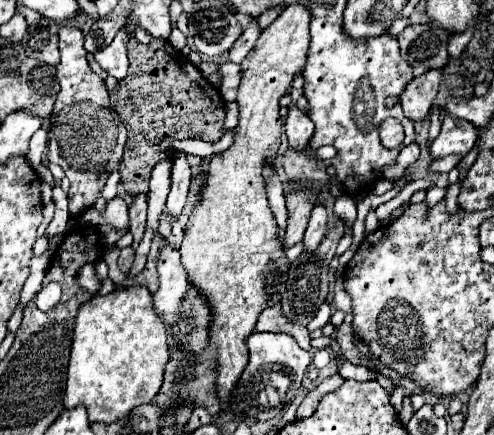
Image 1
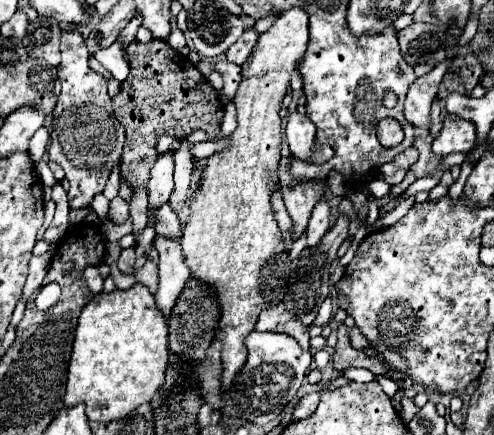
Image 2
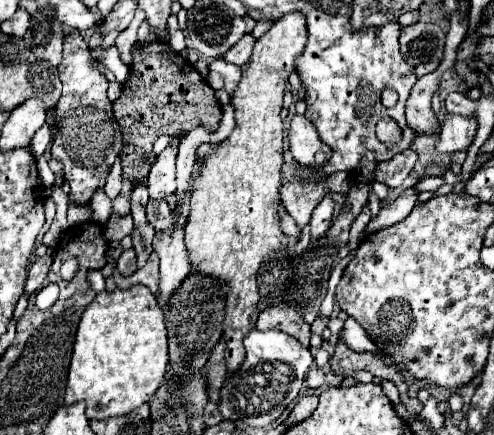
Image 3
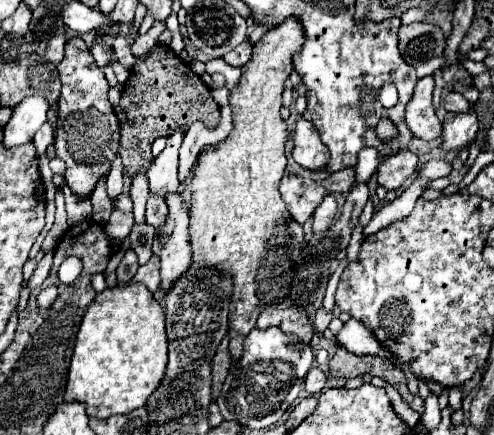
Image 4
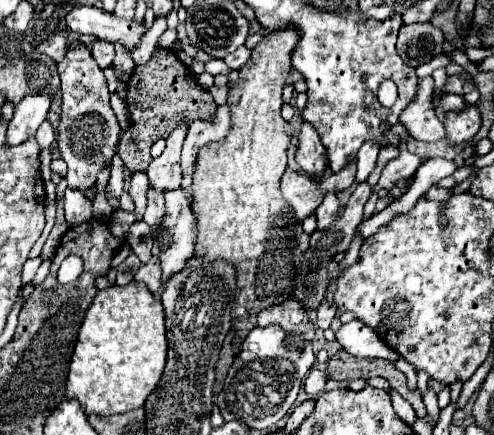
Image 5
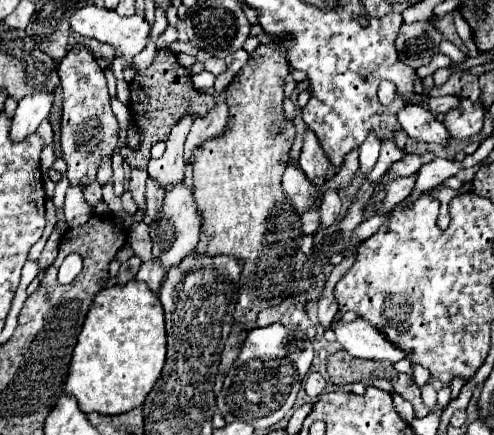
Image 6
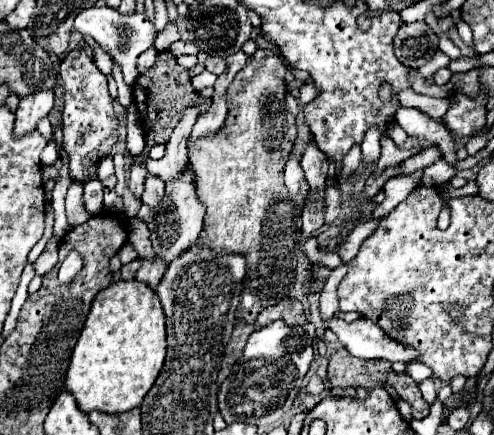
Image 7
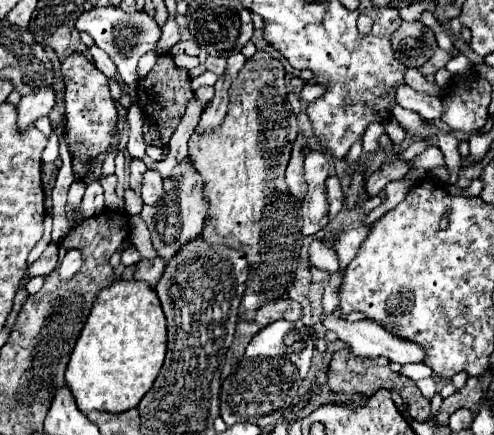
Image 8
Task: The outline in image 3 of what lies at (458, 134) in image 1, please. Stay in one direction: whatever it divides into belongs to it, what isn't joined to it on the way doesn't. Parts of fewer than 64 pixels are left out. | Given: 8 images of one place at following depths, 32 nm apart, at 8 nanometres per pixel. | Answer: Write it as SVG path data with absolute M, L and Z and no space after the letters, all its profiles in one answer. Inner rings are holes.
M448 114L448 118L444 118L444 122L442 122L440 142L438 142L436 150L442 154L468 150L468 146L472 144L472 140L476 136L476 128L478 128L478 124L476 124L474 116Z

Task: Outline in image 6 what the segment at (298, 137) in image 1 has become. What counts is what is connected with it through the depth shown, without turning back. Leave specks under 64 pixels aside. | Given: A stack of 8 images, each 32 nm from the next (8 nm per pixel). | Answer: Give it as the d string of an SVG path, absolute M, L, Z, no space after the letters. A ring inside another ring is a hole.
M306 132L304 138L304 146L302 146L302 154L298 158L298 166L304 170L306 178L316 186L322 188L322 184L326 182L326 170L330 166L328 158L324 156L324 150L320 148L314 132Z

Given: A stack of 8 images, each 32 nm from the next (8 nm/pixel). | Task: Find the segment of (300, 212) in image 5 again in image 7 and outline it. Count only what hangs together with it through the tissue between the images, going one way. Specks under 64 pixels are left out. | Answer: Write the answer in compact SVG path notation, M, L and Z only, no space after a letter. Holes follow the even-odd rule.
M290 156L288 164L286 164L286 170L284 170L284 182L286 182L286 188L290 192L290 198L302 206L306 202L306 196L310 192L308 188L308 182L304 178L304 172L302 172L302 166L300 166L300 158L298 156Z

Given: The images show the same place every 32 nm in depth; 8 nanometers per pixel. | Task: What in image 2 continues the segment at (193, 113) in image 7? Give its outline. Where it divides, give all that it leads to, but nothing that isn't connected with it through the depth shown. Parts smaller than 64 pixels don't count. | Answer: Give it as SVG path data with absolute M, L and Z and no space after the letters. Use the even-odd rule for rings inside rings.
M168 150L158 156L156 164L150 170L150 182L148 182L148 196L150 196L150 226L152 226L152 216L156 214L156 208L168 202L170 194L174 190L174 152Z

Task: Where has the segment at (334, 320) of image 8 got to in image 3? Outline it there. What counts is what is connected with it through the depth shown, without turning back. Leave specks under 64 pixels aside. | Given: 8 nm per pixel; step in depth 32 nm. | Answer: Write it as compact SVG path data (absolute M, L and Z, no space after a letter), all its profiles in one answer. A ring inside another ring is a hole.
M348 318L344 322L344 330L340 332L340 338L348 344L348 348L352 348L354 352L372 352L372 354L380 354L380 350L374 346L376 342L368 336L368 332L354 320Z

